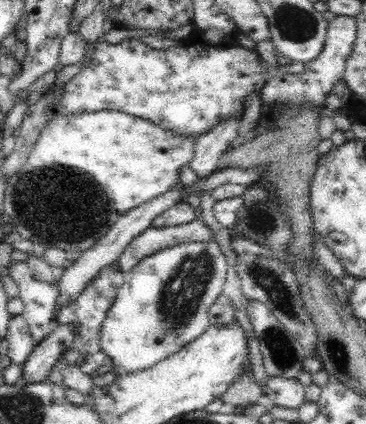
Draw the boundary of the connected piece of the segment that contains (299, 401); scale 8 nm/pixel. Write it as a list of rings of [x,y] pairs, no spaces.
[[[269,376],[265,390],[270,405],[299,408],[304,404],[306,388],[297,378]]]

